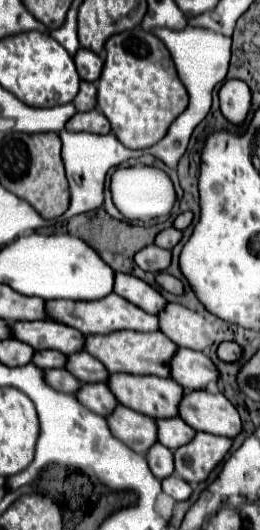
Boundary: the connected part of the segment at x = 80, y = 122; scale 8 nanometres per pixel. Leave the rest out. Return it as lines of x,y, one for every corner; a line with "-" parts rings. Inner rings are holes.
99,110
75,112
75,116
65,126
69,132
93,132
93,134
109,134
109,120

